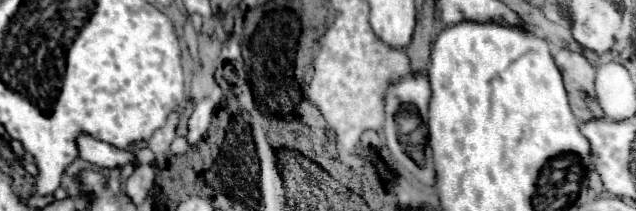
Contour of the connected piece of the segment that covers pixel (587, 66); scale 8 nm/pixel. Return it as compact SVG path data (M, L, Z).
M558 50L554 54L554 60L562 72L570 106L576 118L580 122L602 118L602 108L598 106L596 92L594 92L596 68L582 54L572 50Z

